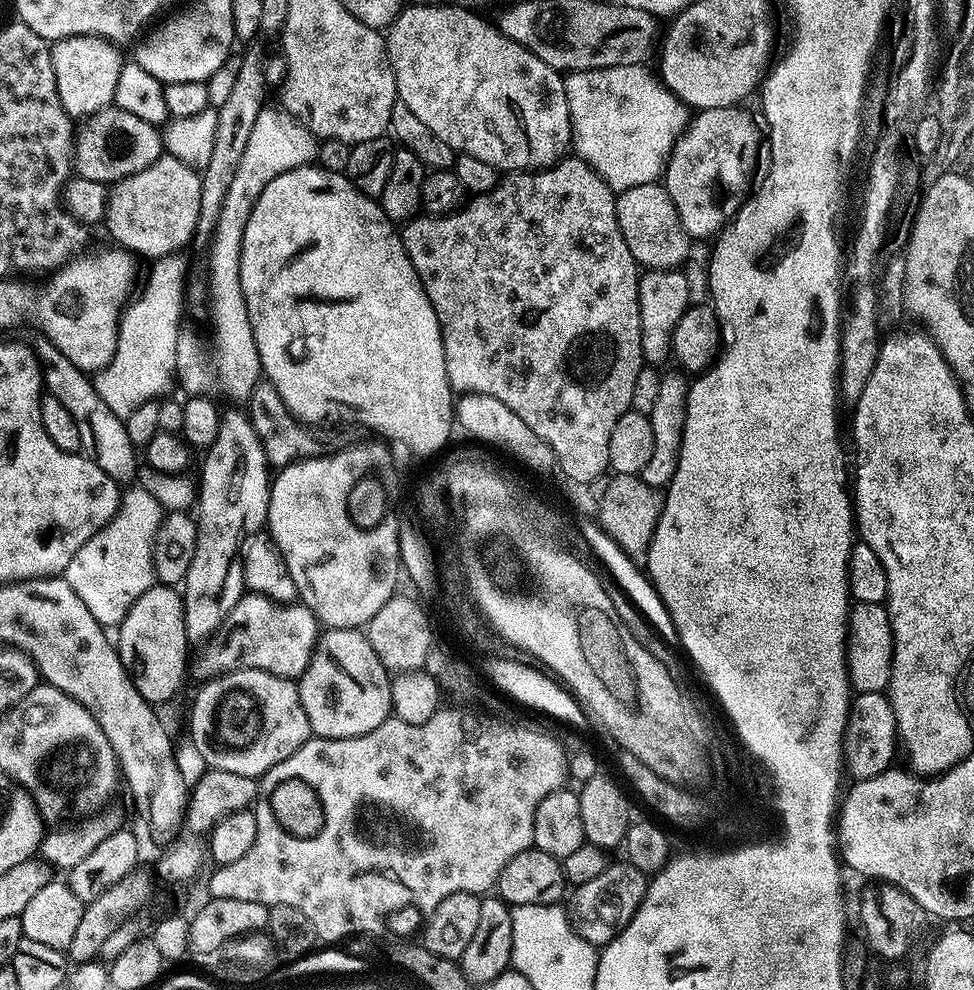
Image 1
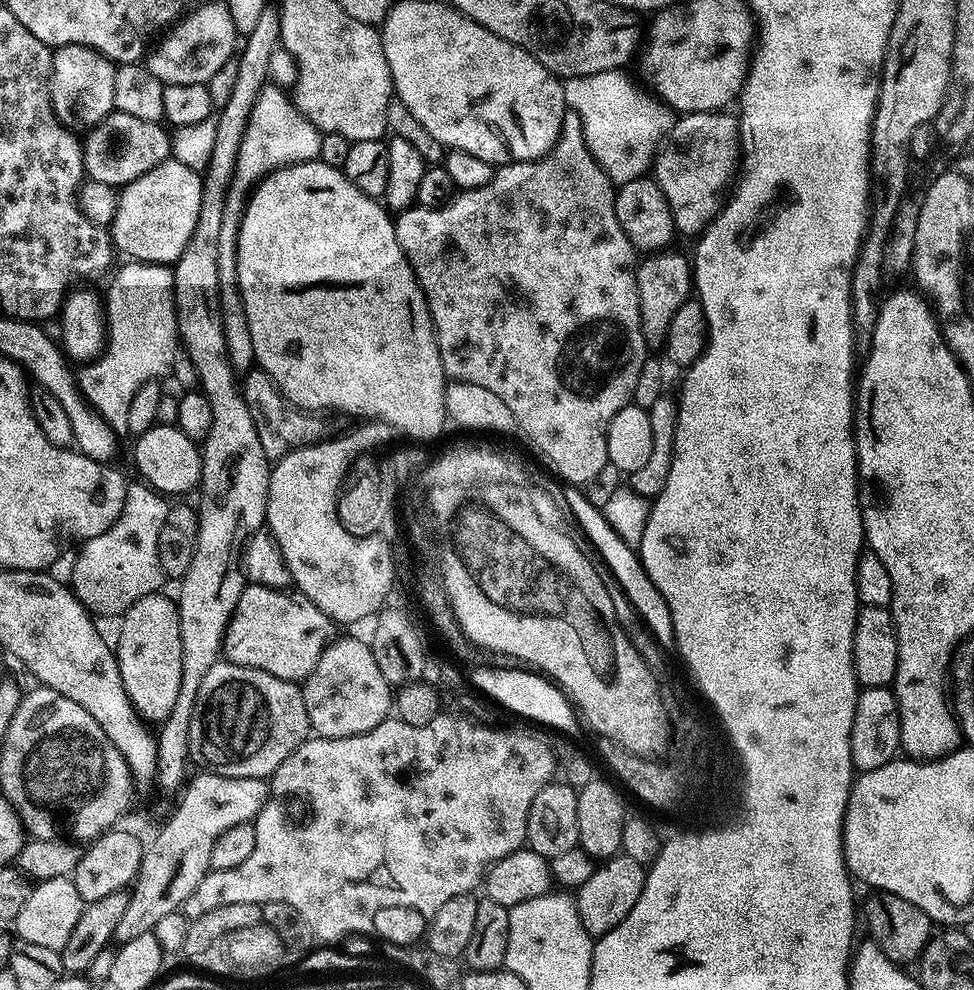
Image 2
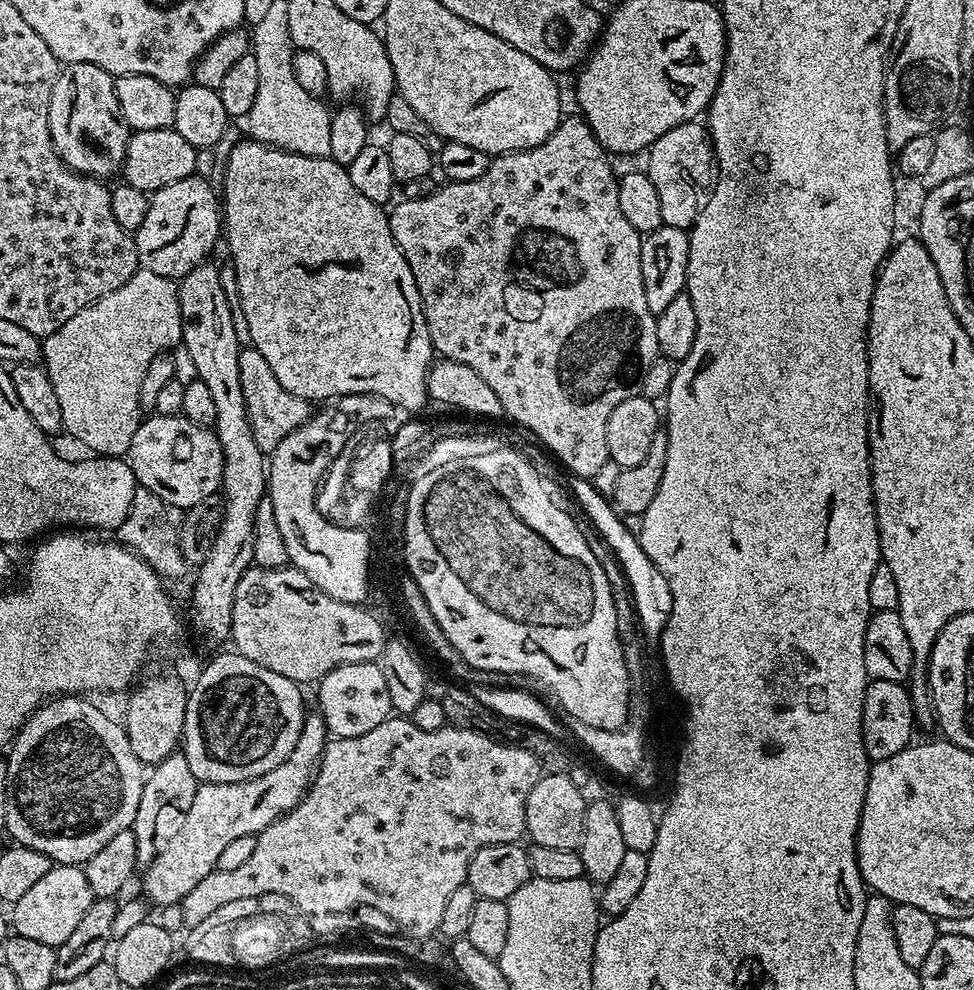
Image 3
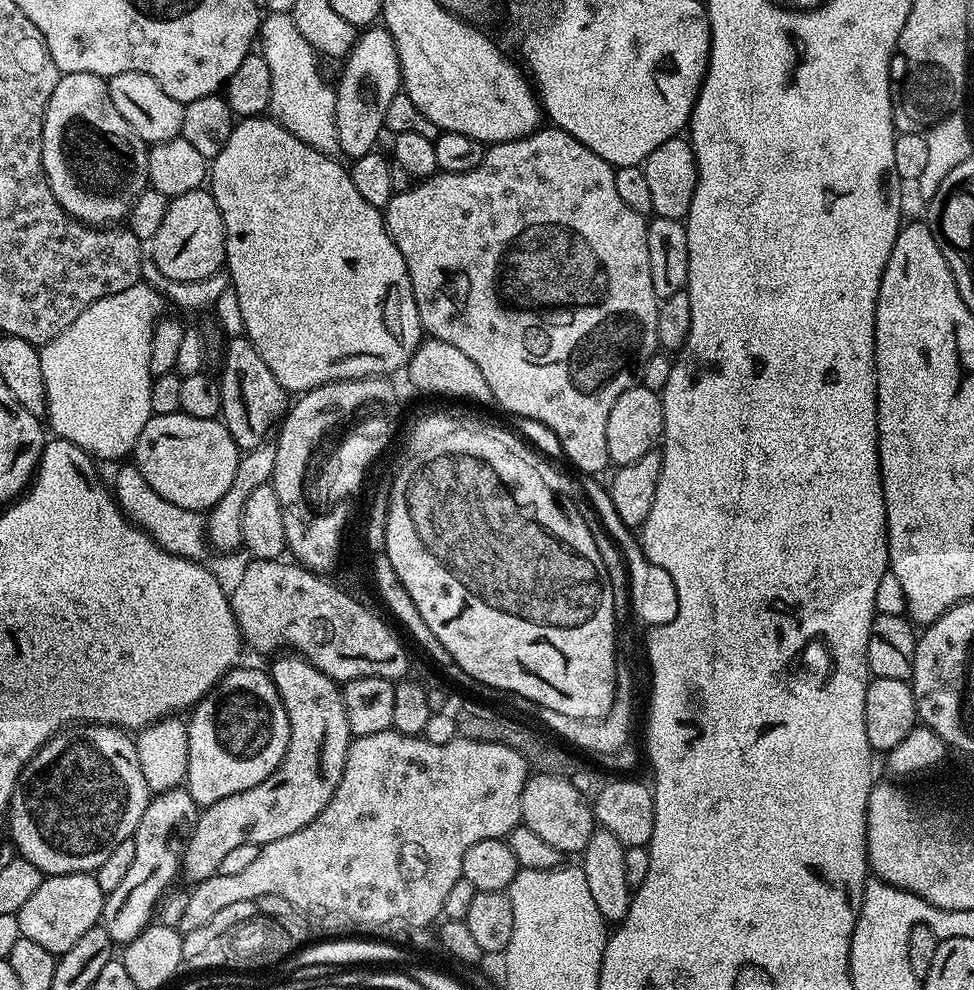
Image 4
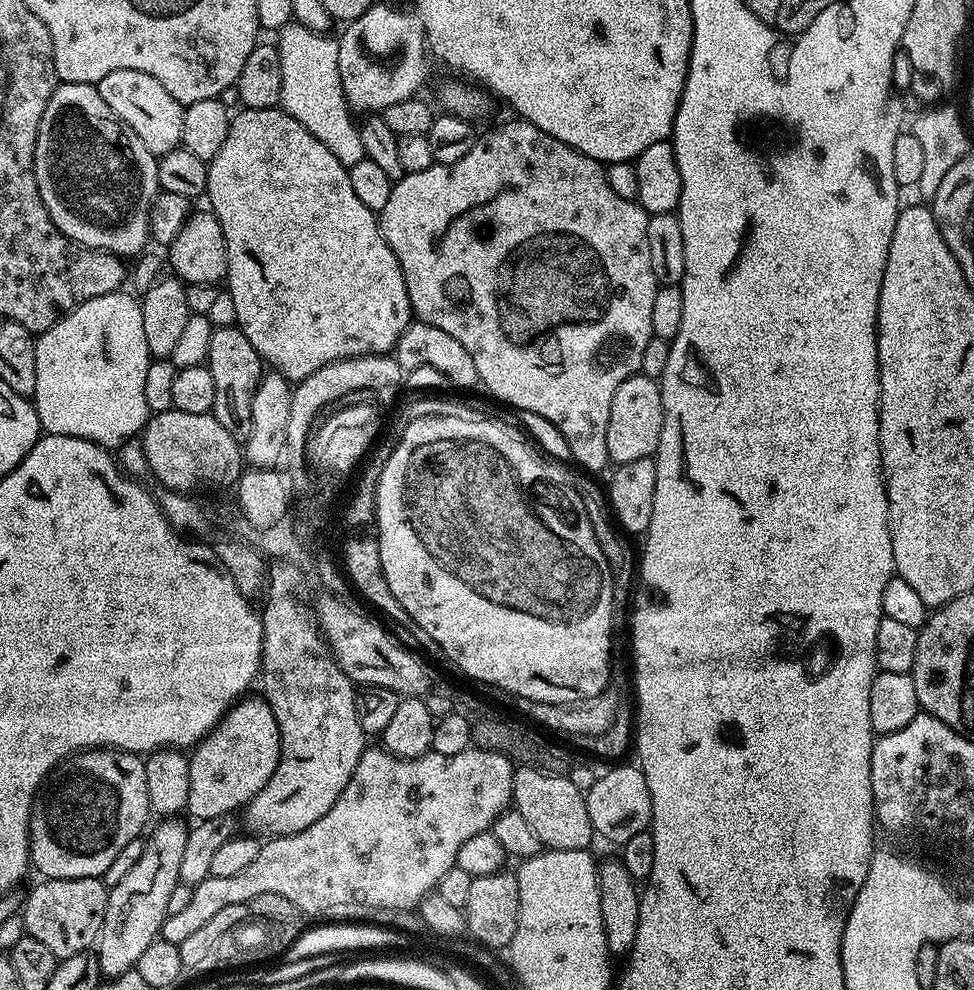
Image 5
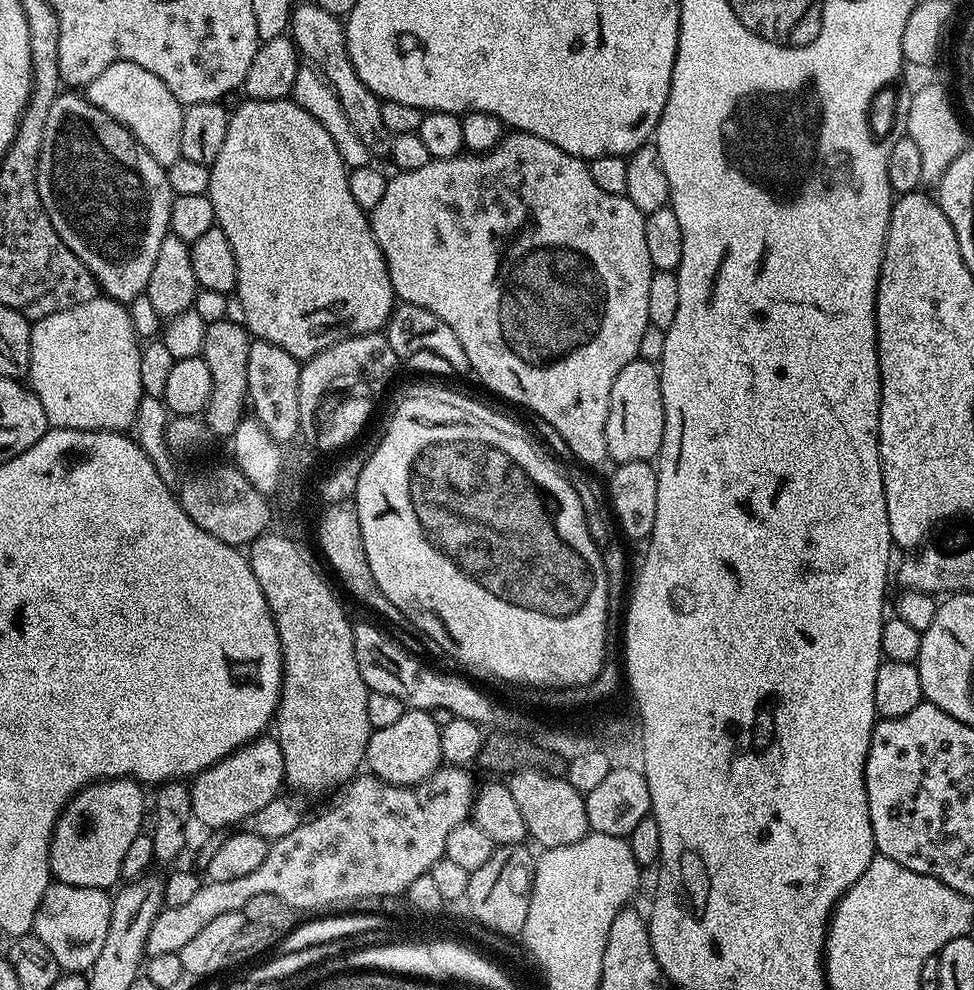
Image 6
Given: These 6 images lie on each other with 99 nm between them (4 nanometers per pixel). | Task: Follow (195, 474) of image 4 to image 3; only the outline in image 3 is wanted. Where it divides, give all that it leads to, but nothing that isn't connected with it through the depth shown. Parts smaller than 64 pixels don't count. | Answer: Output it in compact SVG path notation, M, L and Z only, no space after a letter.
M152 414L141 419L126 459L139 487L158 494L162 502L181 510L211 501L211 496L221 491L224 482L224 455L215 431L194 426L194 422L182 415Z

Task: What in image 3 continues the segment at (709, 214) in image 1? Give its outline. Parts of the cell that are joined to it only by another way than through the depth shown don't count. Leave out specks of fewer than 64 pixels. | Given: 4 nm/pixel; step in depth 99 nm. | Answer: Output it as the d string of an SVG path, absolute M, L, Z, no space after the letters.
M696 120L674 126L653 142L652 147L647 149L647 156L646 171L650 182L654 182L658 189L664 223L675 228L691 229L716 179L716 151L712 148L707 127Z

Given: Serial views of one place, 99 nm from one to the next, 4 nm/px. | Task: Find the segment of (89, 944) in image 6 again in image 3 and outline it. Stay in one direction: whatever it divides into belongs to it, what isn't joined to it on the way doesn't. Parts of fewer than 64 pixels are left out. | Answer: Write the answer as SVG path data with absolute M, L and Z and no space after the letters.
M56 864L16 904L11 905L10 924L15 935L46 942L46 946L57 949L74 931L82 914L90 910L94 897L90 884L86 882L83 867L75 864Z

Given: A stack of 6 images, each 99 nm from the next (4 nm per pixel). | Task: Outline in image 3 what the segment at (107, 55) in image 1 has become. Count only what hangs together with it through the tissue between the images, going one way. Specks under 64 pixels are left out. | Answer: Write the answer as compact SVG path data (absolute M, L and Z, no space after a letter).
M69 64L61 67L50 94L48 121L56 153L73 172L105 178L115 168L117 171L117 159L115 162L112 157L103 156L103 152L108 139L116 132L119 110L114 78L106 70L93 64Z

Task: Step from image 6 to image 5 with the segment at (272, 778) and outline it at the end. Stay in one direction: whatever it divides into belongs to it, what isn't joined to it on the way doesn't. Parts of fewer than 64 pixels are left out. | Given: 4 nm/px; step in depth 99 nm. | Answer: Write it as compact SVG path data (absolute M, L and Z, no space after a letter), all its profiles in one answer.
M252 694L247 698L241 698L237 700L236 703L232 705L232 709L230 709L228 713L222 717L213 732L210 733L210 735L205 736L195 748L191 749L190 759L188 761L188 765L190 766L190 798L188 799L186 812L187 815L190 814L192 816L196 816L192 818L195 818L197 821L218 818L219 816L227 816L229 814L235 813L235 808L237 808L237 810L243 809L249 804L250 801L252 801L254 796L258 794L260 790L262 790L262 786L266 786L266 782L270 782L270 778L278 766L278 762L280 761L280 727L274 718L274 710L270 710L268 701L261 698L259 695L256 696L255 694Z

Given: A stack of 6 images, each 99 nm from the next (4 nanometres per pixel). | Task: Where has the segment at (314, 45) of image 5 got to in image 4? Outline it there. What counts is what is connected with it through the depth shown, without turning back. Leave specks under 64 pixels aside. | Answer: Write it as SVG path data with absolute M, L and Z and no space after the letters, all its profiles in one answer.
M268 12L261 19L258 52L266 58L266 66L270 66L268 112L271 119L290 130L290 134L302 138L306 146L327 156L339 157L341 150L338 126L334 122L335 87L324 81L324 76L316 65L318 54L310 46L310 42L306 42L306 38L298 34L298 26L294 26L290 12Z

